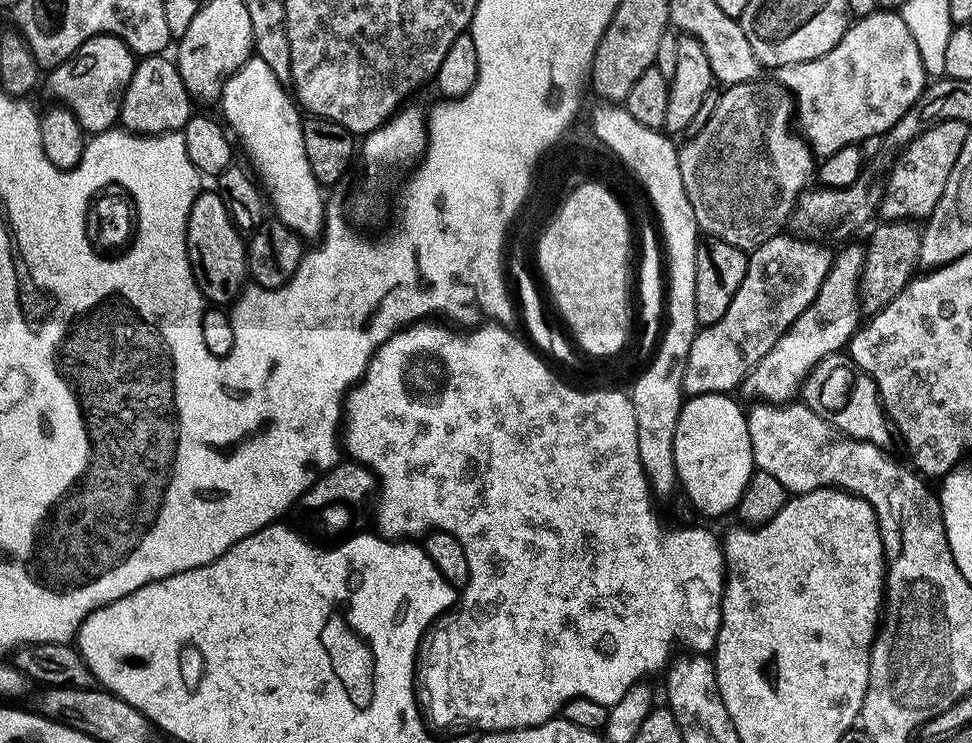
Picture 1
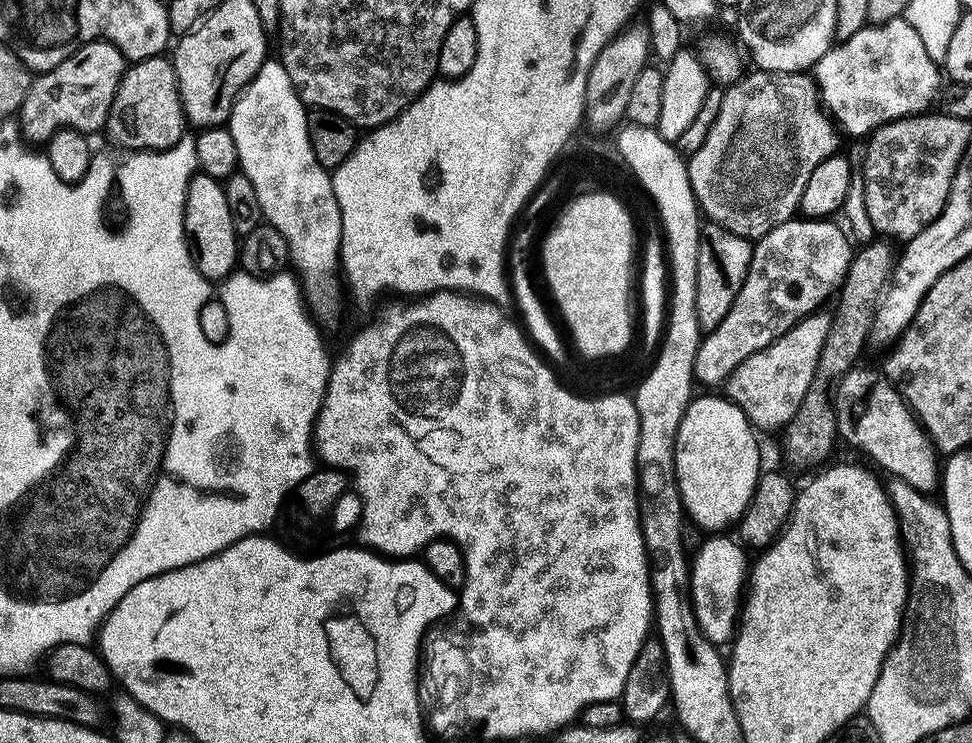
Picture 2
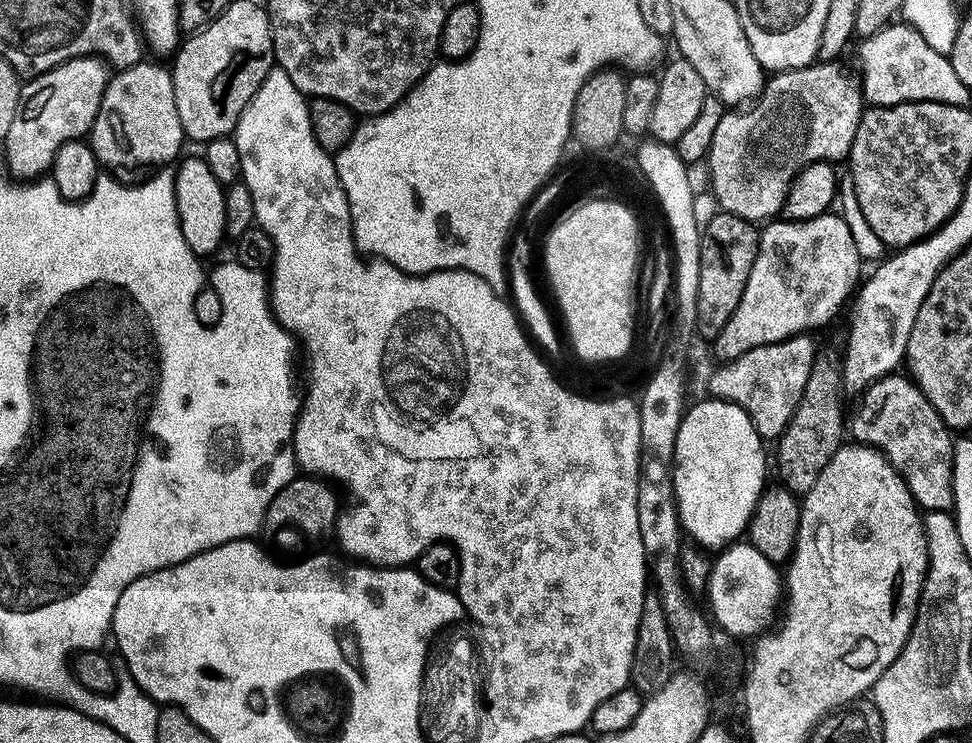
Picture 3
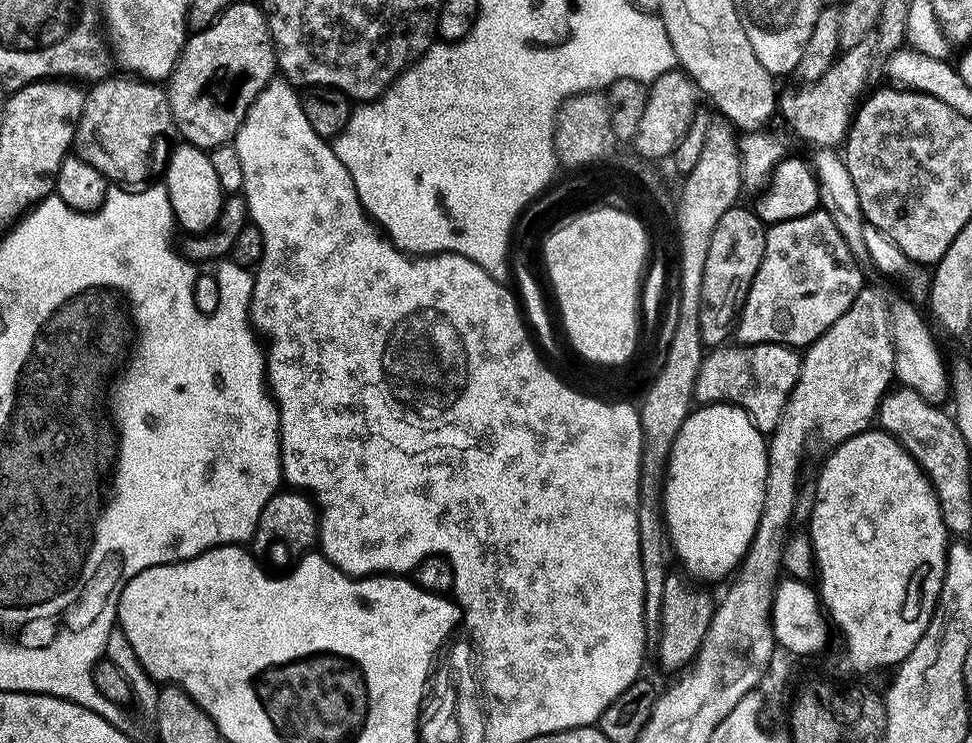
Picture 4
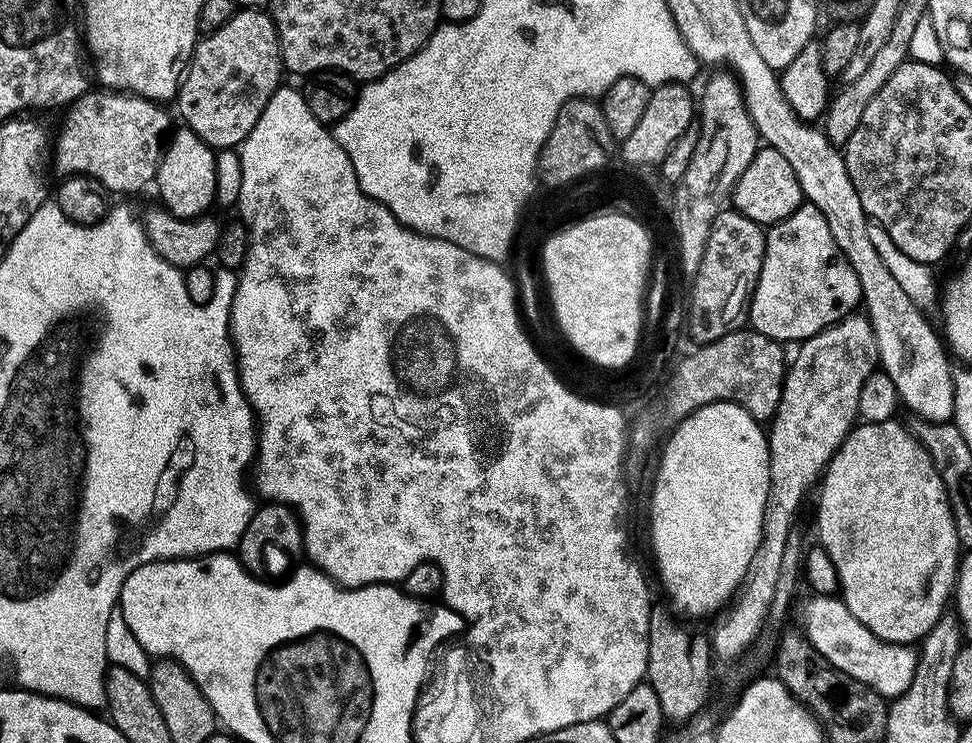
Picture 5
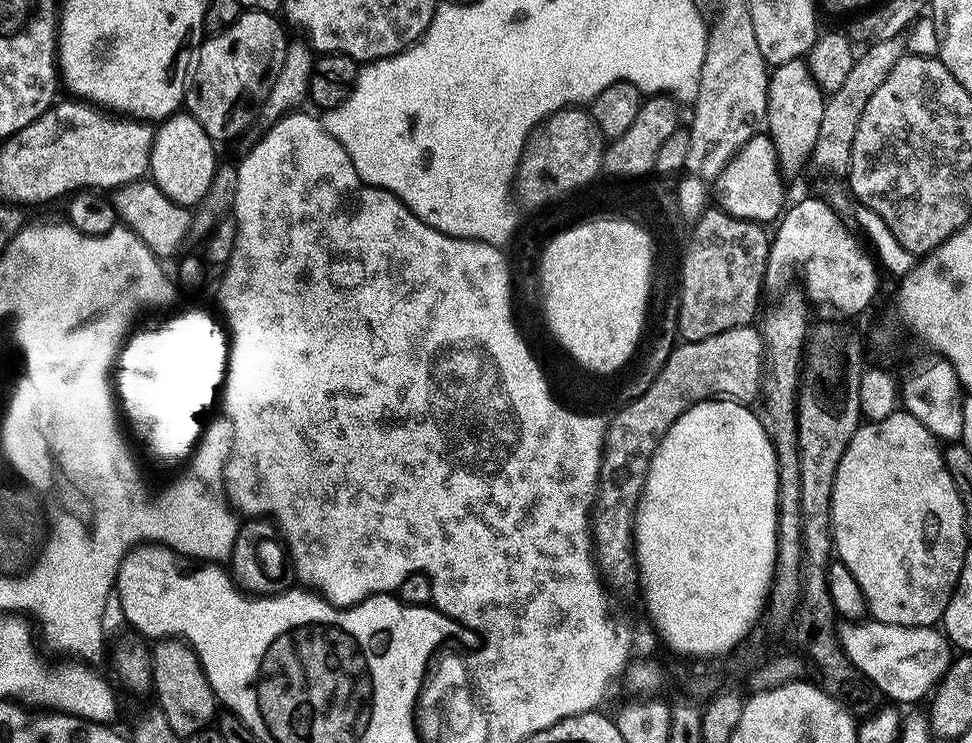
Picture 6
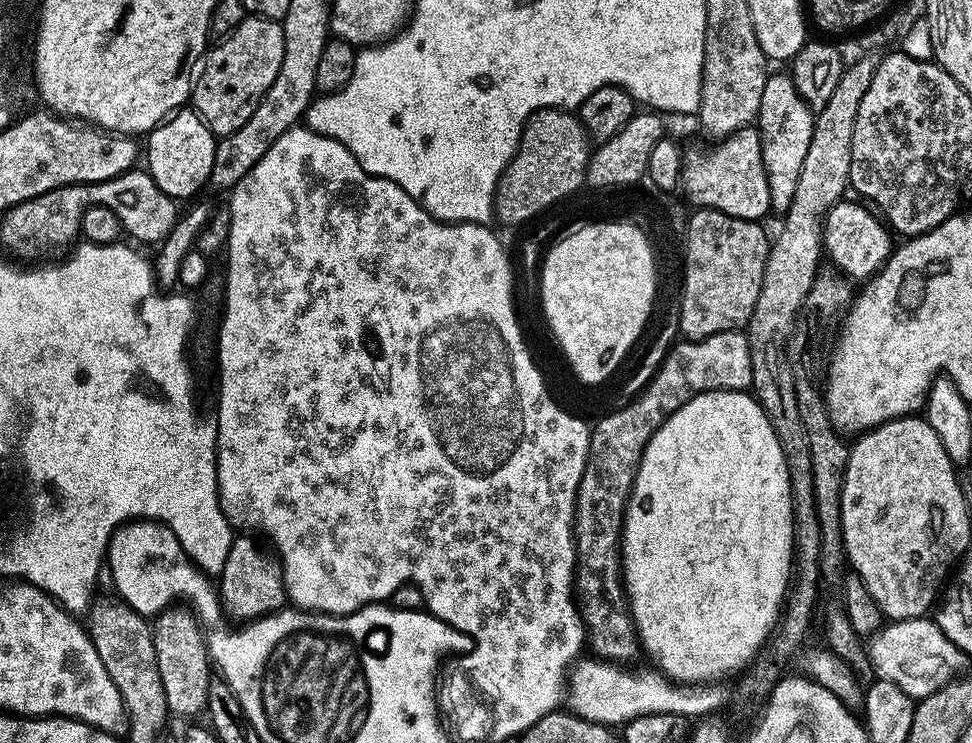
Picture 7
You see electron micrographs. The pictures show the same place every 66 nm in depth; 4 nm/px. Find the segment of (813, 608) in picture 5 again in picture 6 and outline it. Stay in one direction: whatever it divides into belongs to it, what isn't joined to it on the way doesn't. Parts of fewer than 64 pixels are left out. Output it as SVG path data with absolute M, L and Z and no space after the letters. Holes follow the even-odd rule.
M844 622L838 628L838 648L859 670L861 677L869 685L872 683L882 695L889 696L892 699L889 701L896 706L916 704L919 700L931 697L954 663L953 645L945 633L936 628L903 628L875 622Z

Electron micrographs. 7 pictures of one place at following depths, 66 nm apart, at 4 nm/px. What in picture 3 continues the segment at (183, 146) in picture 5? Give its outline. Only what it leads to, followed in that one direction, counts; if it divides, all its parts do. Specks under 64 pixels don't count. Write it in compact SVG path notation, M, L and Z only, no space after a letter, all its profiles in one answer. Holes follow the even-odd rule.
M204 158L186 160L174 172L180 229L190 250L198 257L207 258L219 250L220 243L228 236L228 197L225 185L220 184Z

